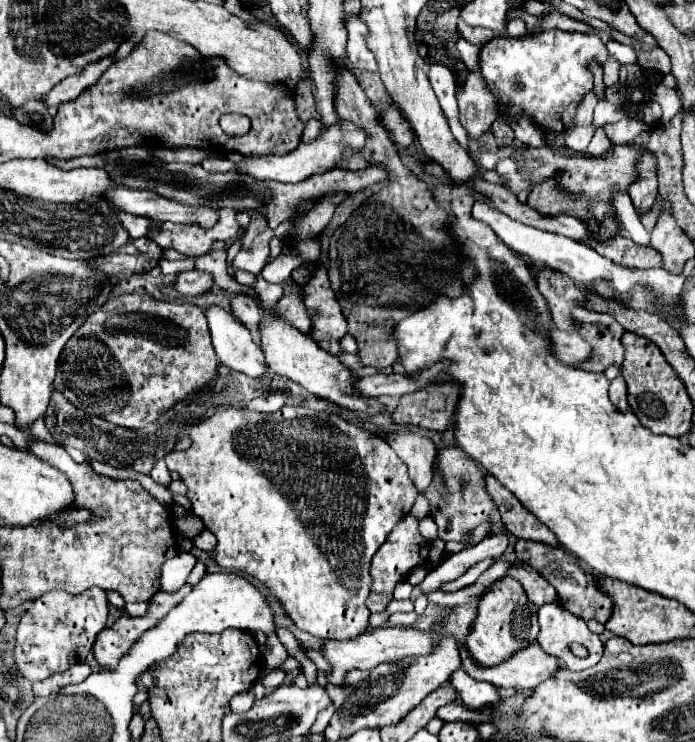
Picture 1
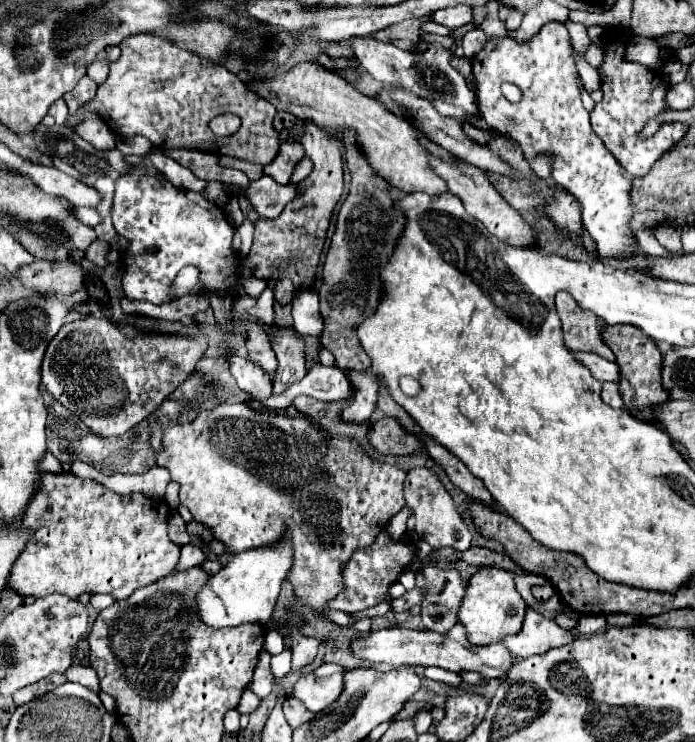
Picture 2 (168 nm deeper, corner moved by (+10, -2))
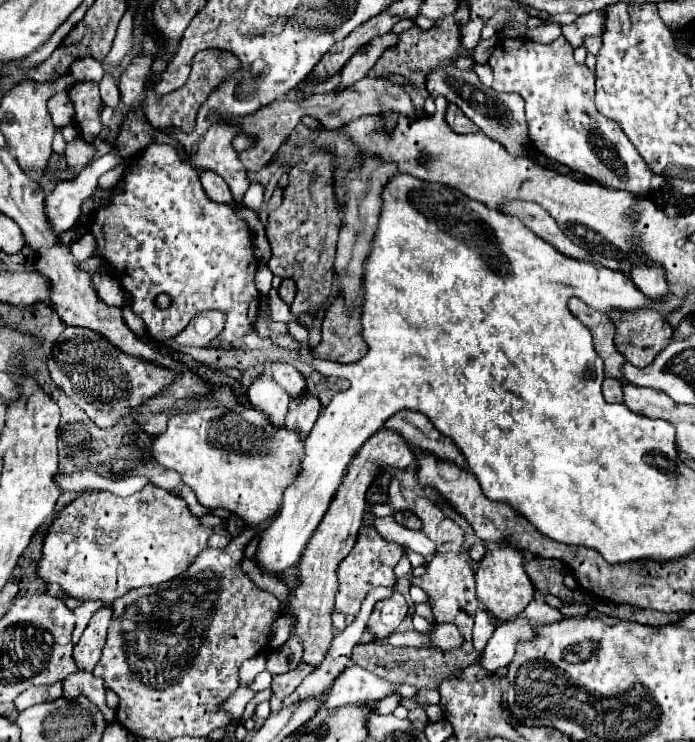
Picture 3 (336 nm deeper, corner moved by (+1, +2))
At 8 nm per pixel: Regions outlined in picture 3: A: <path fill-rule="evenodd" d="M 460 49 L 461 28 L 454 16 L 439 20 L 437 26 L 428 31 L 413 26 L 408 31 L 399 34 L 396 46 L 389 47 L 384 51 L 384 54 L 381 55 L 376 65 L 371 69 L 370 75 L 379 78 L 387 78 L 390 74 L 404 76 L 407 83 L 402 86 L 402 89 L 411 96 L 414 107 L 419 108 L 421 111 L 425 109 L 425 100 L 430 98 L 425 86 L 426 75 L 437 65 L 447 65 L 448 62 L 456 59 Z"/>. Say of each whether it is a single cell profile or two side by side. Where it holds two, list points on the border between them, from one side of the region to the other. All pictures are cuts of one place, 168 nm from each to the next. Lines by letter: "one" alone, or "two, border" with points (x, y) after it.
A: one

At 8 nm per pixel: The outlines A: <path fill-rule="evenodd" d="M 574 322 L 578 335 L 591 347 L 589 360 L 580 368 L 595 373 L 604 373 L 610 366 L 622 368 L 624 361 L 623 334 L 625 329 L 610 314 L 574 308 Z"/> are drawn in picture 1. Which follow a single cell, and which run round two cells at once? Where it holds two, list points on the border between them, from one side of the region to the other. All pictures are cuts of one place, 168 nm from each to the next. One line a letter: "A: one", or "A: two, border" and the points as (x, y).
A: one

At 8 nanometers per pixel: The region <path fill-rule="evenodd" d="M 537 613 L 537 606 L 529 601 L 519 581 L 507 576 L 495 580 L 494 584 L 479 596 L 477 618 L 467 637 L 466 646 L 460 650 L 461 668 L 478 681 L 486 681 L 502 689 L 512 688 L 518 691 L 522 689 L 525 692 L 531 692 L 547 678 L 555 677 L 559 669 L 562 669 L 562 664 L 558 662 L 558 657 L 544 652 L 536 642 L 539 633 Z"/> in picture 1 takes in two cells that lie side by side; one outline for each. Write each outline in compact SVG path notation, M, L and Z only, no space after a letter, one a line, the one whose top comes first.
M507 576L495 580L478 599L477 618L465 646L471 660L479 667L496 666L507 661L520 649L536 644L539 633L537 613L537 606L529 601L519 581Z
M537 643L528 645L525 649L520 649L519 652L512 654L512 657L508 658L507 661L487 668L475 665L465 647L460 650L460 654L462 660L461 668L469 673L471 677L478 681L486 681L490 685L502 689L512 688L518 691L522 689L525 692L531 692L537 685L546 681L547 678L555 677L559 669L562 669L562 664L558 662L558 657L544 652Z

